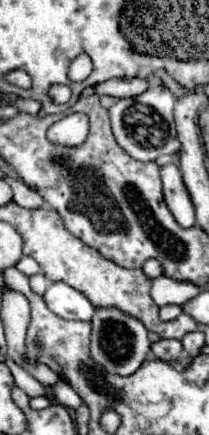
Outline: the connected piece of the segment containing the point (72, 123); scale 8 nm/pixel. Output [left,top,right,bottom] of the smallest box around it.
[47,114,89,146]

